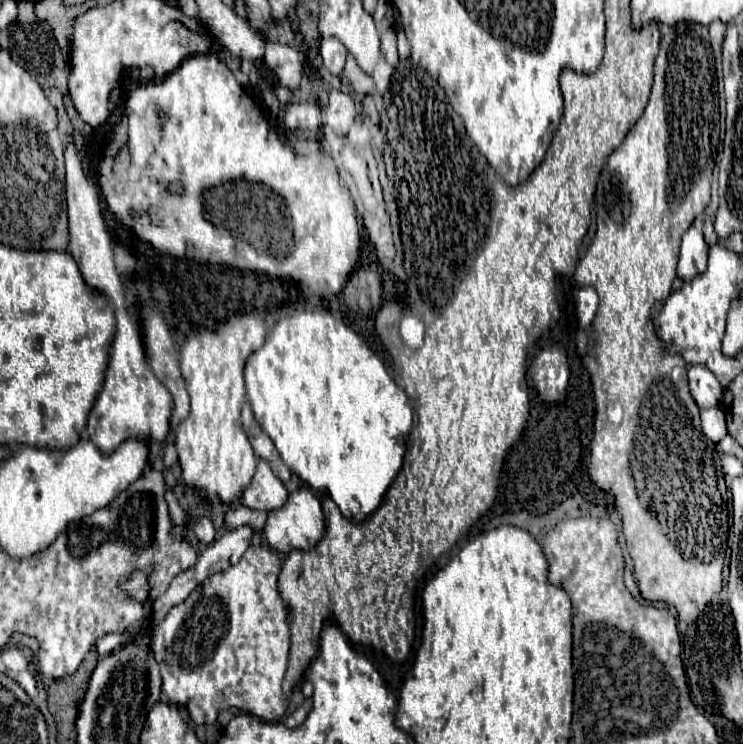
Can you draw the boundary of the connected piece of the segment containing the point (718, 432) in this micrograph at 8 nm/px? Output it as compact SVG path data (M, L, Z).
M720 406L702 410L702 432L714 444L718 444L726 436L726 420L724 420L724 410Z

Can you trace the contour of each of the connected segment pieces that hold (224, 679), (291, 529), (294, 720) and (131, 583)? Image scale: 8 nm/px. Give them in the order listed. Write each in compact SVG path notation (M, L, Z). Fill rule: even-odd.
M252 544L238 564L212 574L194 590L182 604L174 606L170 614L152 632L152 650L158 658L162 674L162 694L172 702L188 710L196 724L214 724L220 710L230 706L250 712L266 722L274 722L284 716L288 698L282 692L282 678L288 664L290 628L286 608L280 600L276 582L280 574L280 558L270 552L268 546Z
M302 486L300 490L288 496L288 502L282 508L268 512L264 536L276 552L288 554L290 550L310 550L310 546L316 546L324 536L324 528L326 524L324 524L324 514L318 496L308 486Z
M304 700L302 702L302 706L298 706L288 718L286 718L286 726L288 728L296 728L296 726L300 726L304 720L306 720L306 716L310 714L310 710L312 710L312 700Z
M142 572L130 574L130 578L122 584L122 588L138 602L144 602L148 598L148 584L146 584L146 576Z

